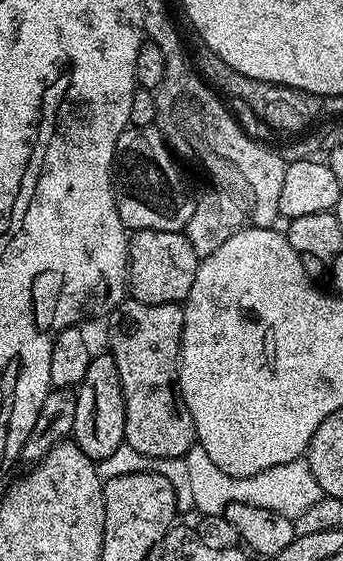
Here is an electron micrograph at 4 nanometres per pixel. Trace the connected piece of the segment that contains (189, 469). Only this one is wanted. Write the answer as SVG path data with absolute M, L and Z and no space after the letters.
M194 446L183 457L186 472L190 474L190 490L194 490L194 509L201 517L223 513L230 504L249 504L262 506L266 510L278 510L278 514L286 514L293 518L300 516L314 502L321 498L318 478L314 478L314 470L310 470L307 459L286 462L278 466L270 466L253 476L231 476L226 474L214 462L210 462L210 454L199 446Z

